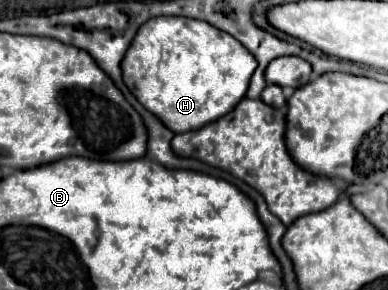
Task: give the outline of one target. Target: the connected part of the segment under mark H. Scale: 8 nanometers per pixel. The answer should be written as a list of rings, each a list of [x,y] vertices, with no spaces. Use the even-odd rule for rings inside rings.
[[[158,16],[142,24],[124,54],[124,84],[136,100],[174,134],[200,130],[228,114],[244,96],[256,58],[232,36],[204,24],[176,16]]]

